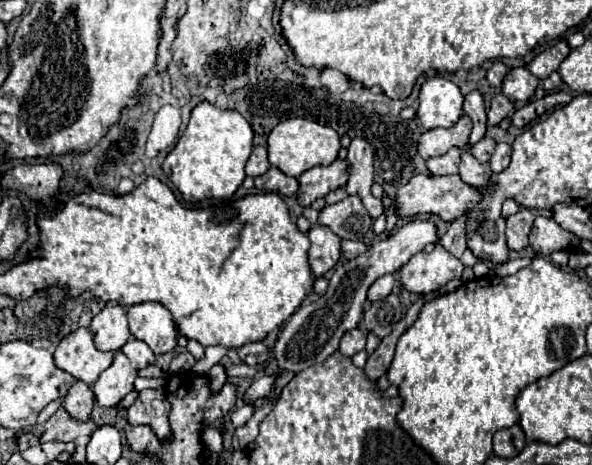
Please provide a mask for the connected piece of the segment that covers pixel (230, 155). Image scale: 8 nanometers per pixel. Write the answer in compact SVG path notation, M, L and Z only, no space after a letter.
M202 101L192 109L188 127L166 155L162 169L186 201L232 197L246 177L244 165L252 153L252 137L254 131L250 123L238 111L222 111L208 101Z

